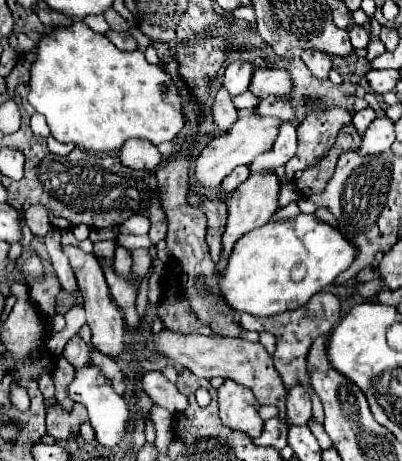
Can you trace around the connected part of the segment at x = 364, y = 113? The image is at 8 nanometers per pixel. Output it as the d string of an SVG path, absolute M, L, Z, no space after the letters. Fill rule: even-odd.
M365 108L365 110L361 110L361 112L355 112L355 114L353 114L353 126L355 126L355 128L357 128L357 132L363 136L363 134L365 134L365 130L367 130L367 126L369 126L375 118L377 118L375 110L373 110L373 108Z

